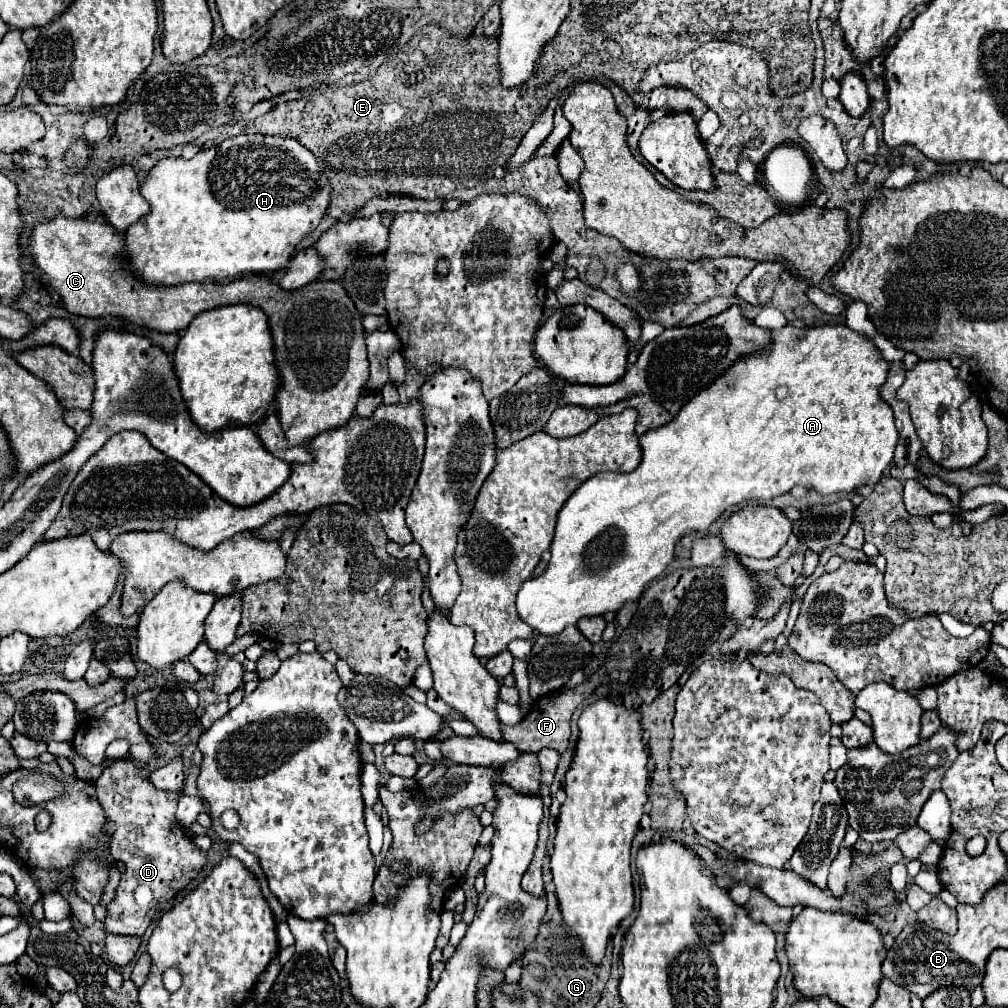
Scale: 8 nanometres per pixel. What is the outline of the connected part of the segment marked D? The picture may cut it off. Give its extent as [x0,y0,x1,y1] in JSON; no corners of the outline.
[94,759,208,935]

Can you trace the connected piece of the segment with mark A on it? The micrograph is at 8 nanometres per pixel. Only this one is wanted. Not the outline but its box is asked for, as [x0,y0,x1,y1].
[516,323,896,635]

